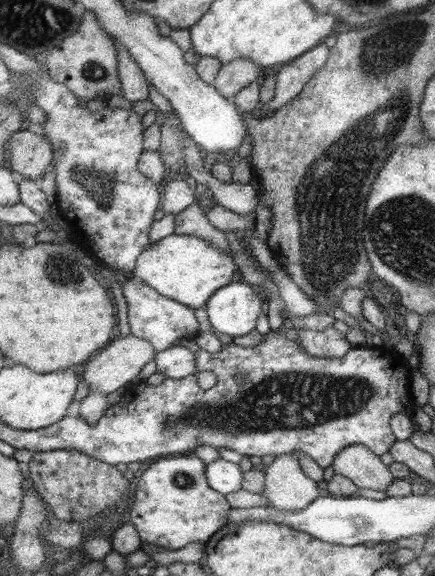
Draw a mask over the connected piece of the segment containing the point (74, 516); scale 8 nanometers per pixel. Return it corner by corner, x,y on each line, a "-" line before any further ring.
50,450
33,454
30,478
55,516
66,525
88,522
127,493
129,482
116,466
76,450

